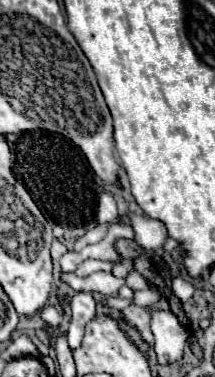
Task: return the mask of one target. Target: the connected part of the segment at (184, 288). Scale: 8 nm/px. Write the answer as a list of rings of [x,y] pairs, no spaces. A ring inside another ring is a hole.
[[[175,277],[171,289],[173,289],[173,295],[175,295],[181,303],[187,303],[187,301],[193,297],[193,291],[195,291],[193,283],[187,281],[187,279],[183,279],[183,277]]]

